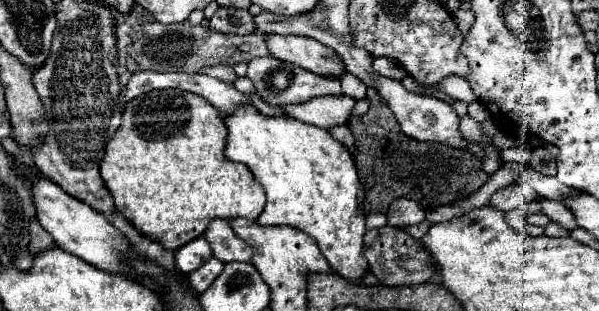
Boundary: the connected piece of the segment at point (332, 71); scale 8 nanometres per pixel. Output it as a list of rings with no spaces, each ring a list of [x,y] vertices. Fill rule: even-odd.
[[[264,35],[264,41],[270,55],[300,65],[302,69],[308,69],[312,73],[340,77],[346,71],[338,53],[316,39],[308,39],[302,35]]]

